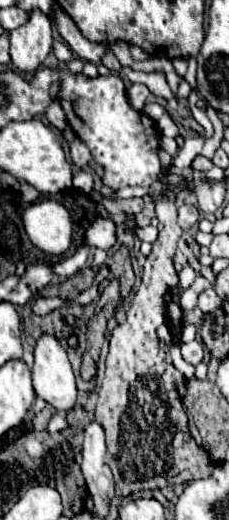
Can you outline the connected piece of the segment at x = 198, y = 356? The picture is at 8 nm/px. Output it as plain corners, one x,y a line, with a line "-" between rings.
193,340
193,342
181,346
181,354
183,354
183,360
185,360
187,364
197,366
197,364
203,360
203,346
201,346
201,342

